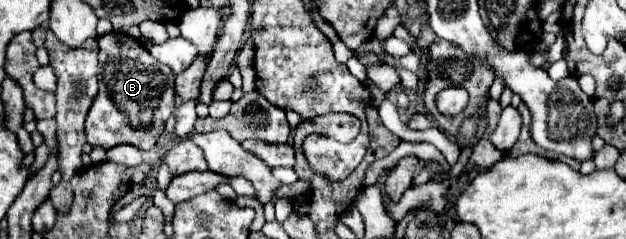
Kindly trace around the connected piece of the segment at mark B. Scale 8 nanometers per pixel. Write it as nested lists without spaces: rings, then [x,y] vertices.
[[[108,33],[98,37],[98,95],[86,117],[86,139],[92,147],[100,145],[110,149],[120,143],[130,143],[138,149],[150,149],[164,133],[166,119],[176,107],[174,71],[168,65],[156,61],[146,47],[126,35]]]

